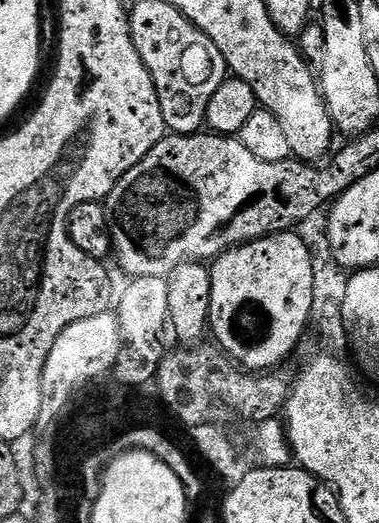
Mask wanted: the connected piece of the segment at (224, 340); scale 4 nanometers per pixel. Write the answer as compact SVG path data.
M285 232L283 234L270 234L267 238L259 238L253 242L245 242L242 246L235 246L233 250L227 250L219 258L211 263L210 273L212 275L212 291L210 292L210 312L208 320L210 323L210 334L213 334L215 345L220 347L229 359L237 367L248 372L272 372L275 371L279 362L284 362L291 356L296 345L300 342L300 337L304 334L308 322L312 318L312 305L314 304L314 264L312 263L311 252L306 248L306 244L300 239L296 232Z

